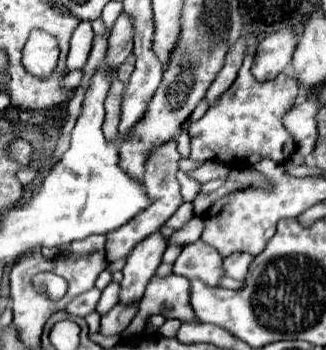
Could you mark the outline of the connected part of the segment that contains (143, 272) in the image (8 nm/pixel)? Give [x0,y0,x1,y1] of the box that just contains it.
[120,231,166,303]

